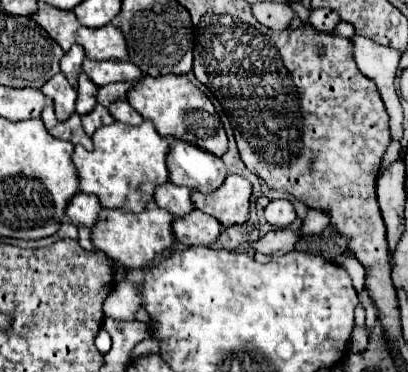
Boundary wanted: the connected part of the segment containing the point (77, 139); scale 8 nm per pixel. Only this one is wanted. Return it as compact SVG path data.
M45 108L43 114L41 114L41 120L47 128L47 132L59 140L67 140L67 142L73 142L73 144L83 144L87 150L93 148L93 142L91 138L85 134L83 126L81 126L81 118L79 114L73 114L69 120L65 122L59 122L55 118L55 112L53 108Z

